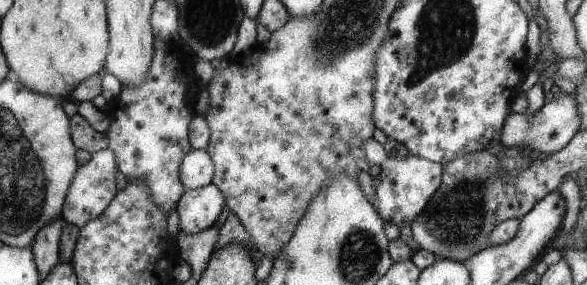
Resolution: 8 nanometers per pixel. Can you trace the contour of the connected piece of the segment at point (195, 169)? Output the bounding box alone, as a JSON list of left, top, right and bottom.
[178,149,213,189]

